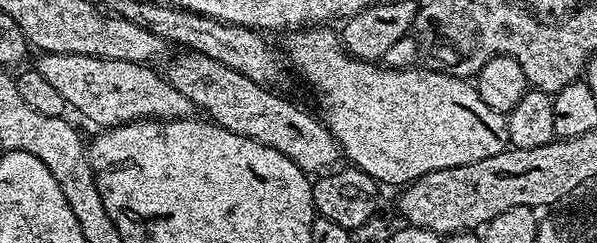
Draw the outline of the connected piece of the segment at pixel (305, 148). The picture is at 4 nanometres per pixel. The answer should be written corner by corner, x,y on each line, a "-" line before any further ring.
179,51
179,54
168,63
167,69
165,68
165,76
173,87
177,87
177,91
181,91
181,95
185,95
185,99
189,99
196,110
204,109
208,113
204,114
214,124
233,131
237,135
245,135
265,147
273,147
277,151
281,151
281,155
285,155
285,159
297,163
297,167
301,167
308,175
322,174
336,164
335,160
340,160
340,147
318,116
310,117
305,110
298,109
293,102
278,97
275,91
268,86
253,83
253,79
245,79
245,75
241,75
241,71
233,71
233,67
225,67
225,63
217,63
217,59
209,59
209,55

